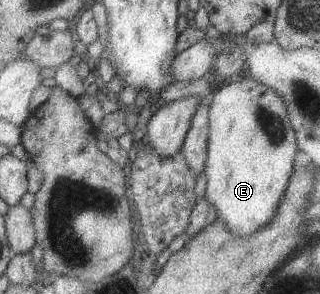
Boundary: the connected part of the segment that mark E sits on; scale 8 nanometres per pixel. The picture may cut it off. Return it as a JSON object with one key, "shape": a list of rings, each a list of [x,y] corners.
{"shape":[[[253,76],[228,81],[215,93],[209,110],[209,141],[206,168],[207,198],[230,230],[238,236],[248,236],[266,226],[275,217],[285,188],[295,169],[295,154],[299,151],[295,130],[282,97],[271,87],[259,83]]]}

